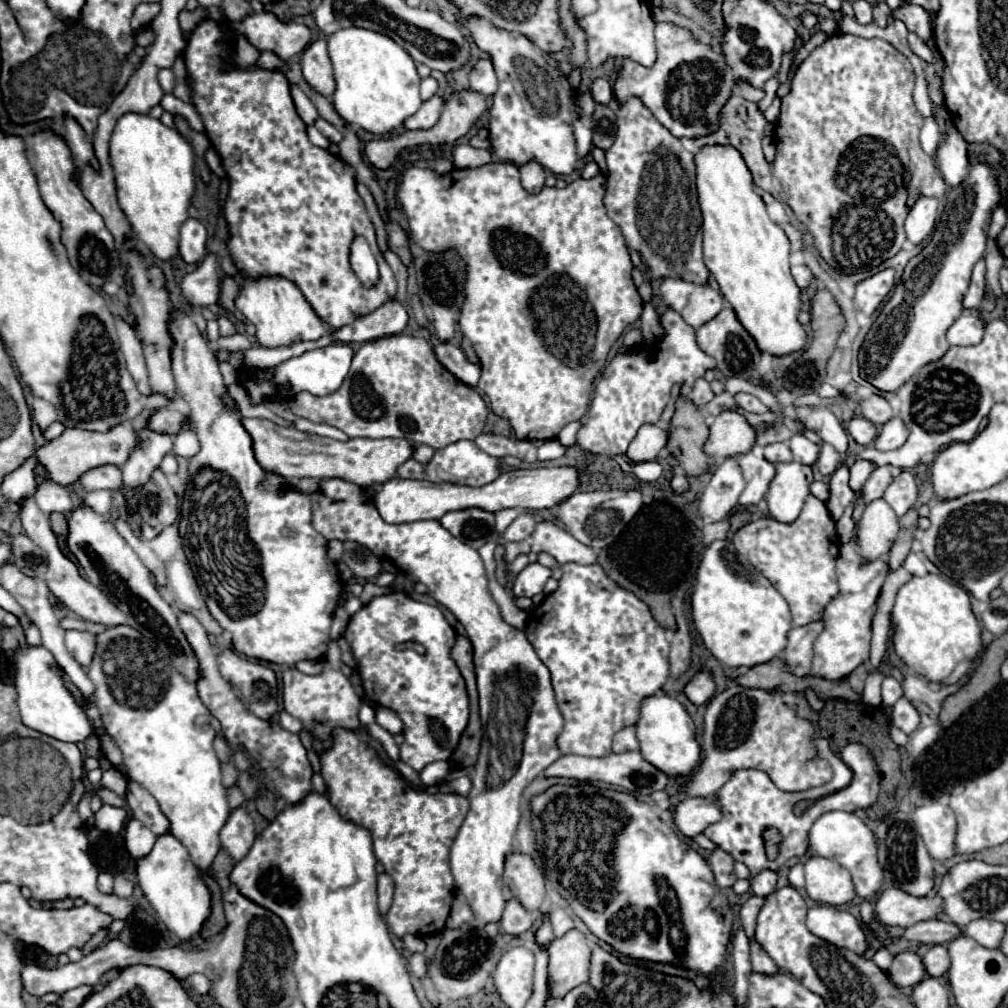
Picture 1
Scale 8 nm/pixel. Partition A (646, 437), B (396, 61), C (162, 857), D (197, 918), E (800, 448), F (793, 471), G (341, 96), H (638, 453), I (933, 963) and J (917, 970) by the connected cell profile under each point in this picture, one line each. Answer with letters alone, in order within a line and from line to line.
A H
B G
C D
E
F
I
J

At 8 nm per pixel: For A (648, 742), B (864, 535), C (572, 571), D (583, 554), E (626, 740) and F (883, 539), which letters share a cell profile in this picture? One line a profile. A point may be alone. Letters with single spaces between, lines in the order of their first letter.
A
B F
C
D
E

